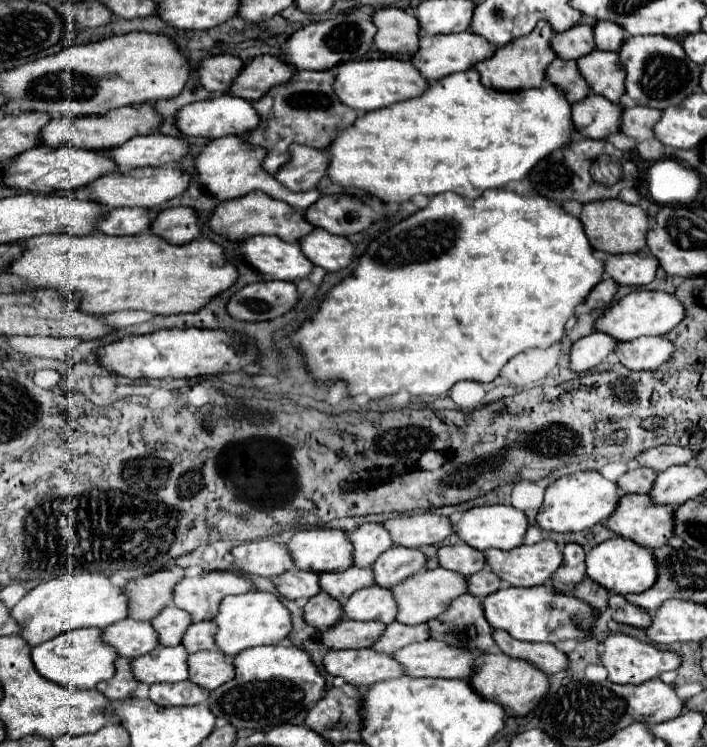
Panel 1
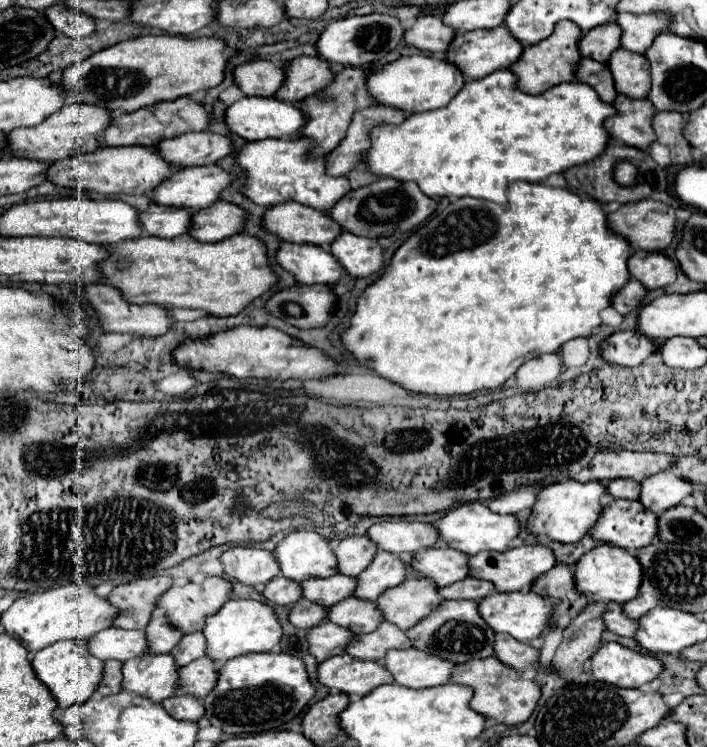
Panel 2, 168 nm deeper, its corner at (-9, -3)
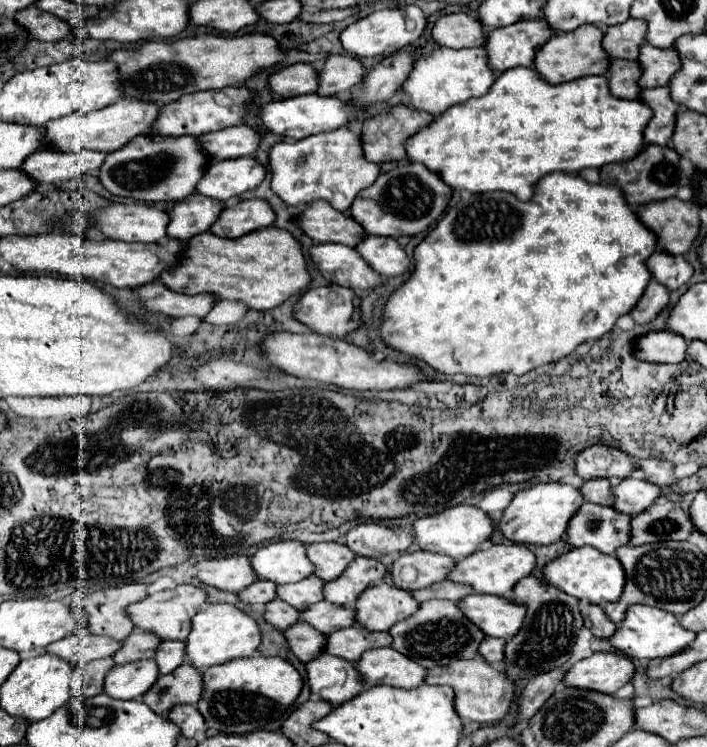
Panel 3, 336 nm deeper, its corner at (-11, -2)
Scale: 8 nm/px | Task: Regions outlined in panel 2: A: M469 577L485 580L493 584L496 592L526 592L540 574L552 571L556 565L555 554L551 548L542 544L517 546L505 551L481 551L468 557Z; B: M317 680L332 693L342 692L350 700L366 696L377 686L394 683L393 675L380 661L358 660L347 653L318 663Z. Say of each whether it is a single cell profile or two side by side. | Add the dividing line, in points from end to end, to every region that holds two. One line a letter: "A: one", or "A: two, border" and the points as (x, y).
A: one
B: one

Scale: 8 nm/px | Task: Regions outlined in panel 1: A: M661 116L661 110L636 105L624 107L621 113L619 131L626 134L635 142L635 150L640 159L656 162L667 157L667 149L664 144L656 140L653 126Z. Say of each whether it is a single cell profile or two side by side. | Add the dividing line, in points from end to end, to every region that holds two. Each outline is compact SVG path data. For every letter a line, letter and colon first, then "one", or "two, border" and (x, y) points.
A: one

